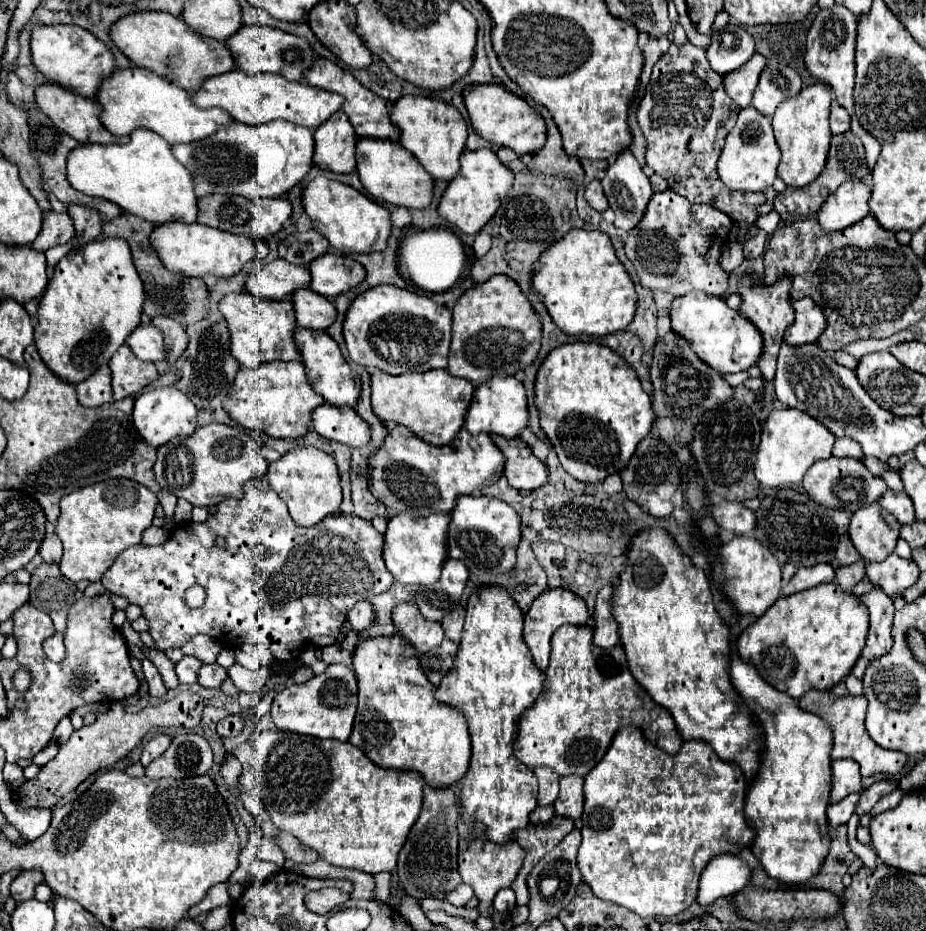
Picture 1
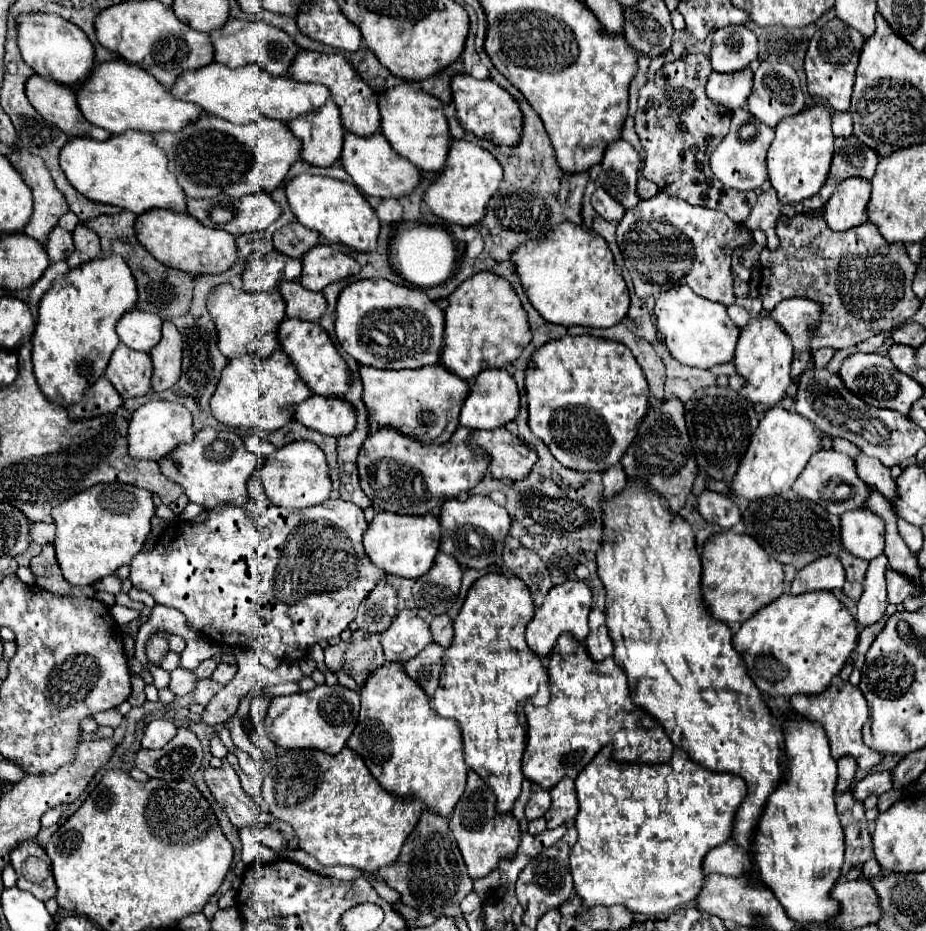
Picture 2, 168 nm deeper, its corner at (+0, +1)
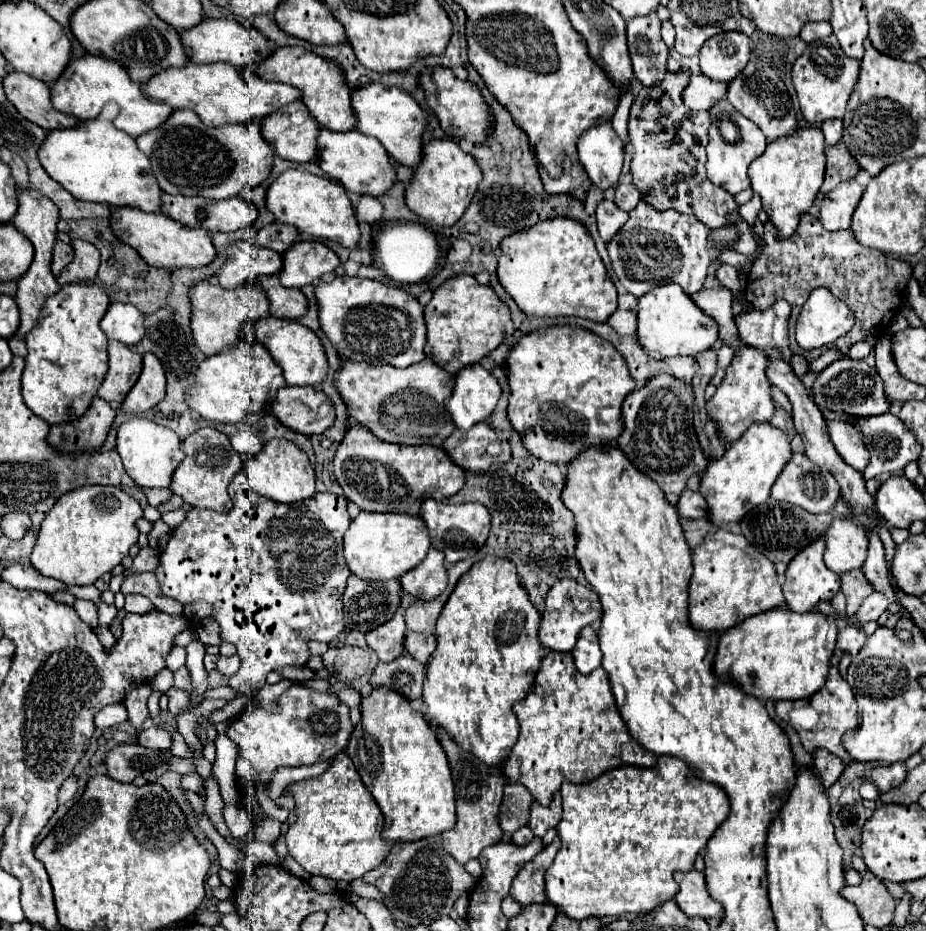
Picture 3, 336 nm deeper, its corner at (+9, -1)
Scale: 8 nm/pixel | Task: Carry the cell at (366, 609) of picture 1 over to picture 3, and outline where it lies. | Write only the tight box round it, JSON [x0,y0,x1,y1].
[344,575,400,633]

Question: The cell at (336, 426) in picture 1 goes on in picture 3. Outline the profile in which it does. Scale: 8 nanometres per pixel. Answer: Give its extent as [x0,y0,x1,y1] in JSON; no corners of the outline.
[272,387,334,435]

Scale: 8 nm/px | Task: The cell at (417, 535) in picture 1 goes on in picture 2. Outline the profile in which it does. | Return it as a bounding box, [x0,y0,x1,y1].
[363,511,441,579]

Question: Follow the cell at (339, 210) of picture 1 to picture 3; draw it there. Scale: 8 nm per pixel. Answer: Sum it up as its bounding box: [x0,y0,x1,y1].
[266,169,360,249]

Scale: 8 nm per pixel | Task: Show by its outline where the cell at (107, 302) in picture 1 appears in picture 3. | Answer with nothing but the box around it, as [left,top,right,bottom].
[22,283,110,425]

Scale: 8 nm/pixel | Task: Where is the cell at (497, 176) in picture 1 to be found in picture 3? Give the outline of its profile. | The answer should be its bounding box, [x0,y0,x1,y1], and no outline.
[406,139,482,227]

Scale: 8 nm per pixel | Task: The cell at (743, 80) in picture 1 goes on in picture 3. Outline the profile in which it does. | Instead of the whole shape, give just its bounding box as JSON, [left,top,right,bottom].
[682,75,728,109]

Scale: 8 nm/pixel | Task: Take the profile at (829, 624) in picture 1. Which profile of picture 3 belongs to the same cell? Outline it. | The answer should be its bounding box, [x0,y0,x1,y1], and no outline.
[714,607,836,701]

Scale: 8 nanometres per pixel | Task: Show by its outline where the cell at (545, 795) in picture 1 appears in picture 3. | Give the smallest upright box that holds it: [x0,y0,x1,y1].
[500,783,532,833]

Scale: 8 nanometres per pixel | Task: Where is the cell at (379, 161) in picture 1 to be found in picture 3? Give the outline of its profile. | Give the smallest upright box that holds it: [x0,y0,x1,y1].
[318,129,396,197]

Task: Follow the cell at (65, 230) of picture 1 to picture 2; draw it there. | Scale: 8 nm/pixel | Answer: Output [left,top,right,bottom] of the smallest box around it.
[47,227,75,263]

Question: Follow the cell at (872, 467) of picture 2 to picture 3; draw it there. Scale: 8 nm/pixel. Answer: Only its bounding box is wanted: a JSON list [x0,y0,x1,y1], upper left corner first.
[826,419,870,471]

